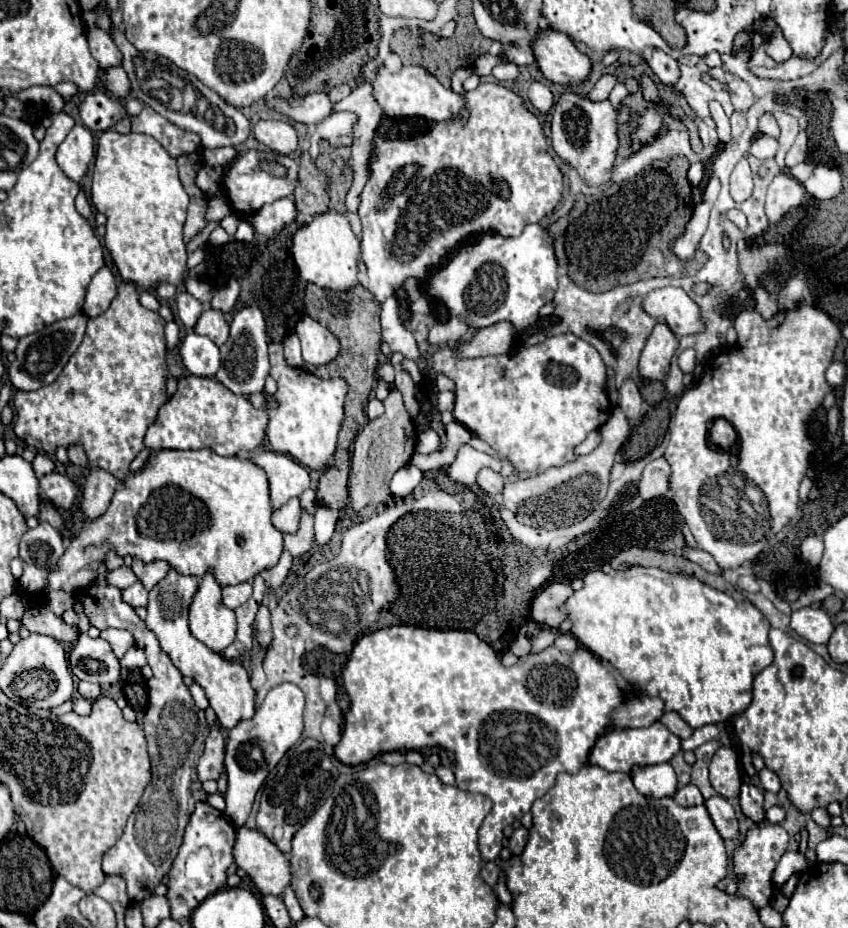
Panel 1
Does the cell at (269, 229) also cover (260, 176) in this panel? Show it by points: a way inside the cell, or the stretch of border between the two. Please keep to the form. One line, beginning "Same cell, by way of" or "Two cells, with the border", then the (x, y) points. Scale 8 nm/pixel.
Two cells, with the border (248, 218), (259, 211), (263, 205), (275, 202), (281, 197), (292, 196)

